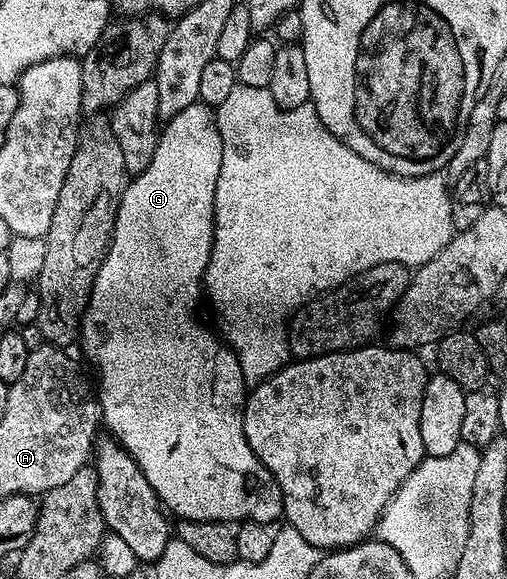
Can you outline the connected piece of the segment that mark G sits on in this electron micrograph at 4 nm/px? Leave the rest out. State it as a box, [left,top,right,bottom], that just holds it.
[81,102,283,524]

